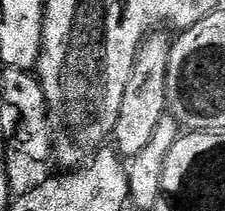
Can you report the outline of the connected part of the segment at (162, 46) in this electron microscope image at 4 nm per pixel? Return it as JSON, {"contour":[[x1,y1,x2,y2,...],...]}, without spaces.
{"contour":[[155,32,142,43,142,49,138,51,136,64,132,68,132,80,128,80,124,100,120,103,120,120,116,120,112,139,113,145,123,159,132,160,143,151,155,135,160,120,167,117,166,97,171,45,171,35,166,35,166,32]]}

